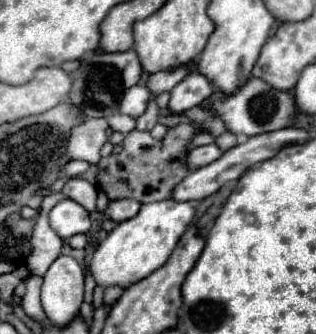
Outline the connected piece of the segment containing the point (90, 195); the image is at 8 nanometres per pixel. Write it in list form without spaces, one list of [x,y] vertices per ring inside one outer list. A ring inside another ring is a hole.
[[[70,179],[66,181],[66,185],[62,187],[62,195],[66,199],[72,199],[76,203],[80,203],[86,211],[94,211],[96,209],[96,187],[84,179]]]

